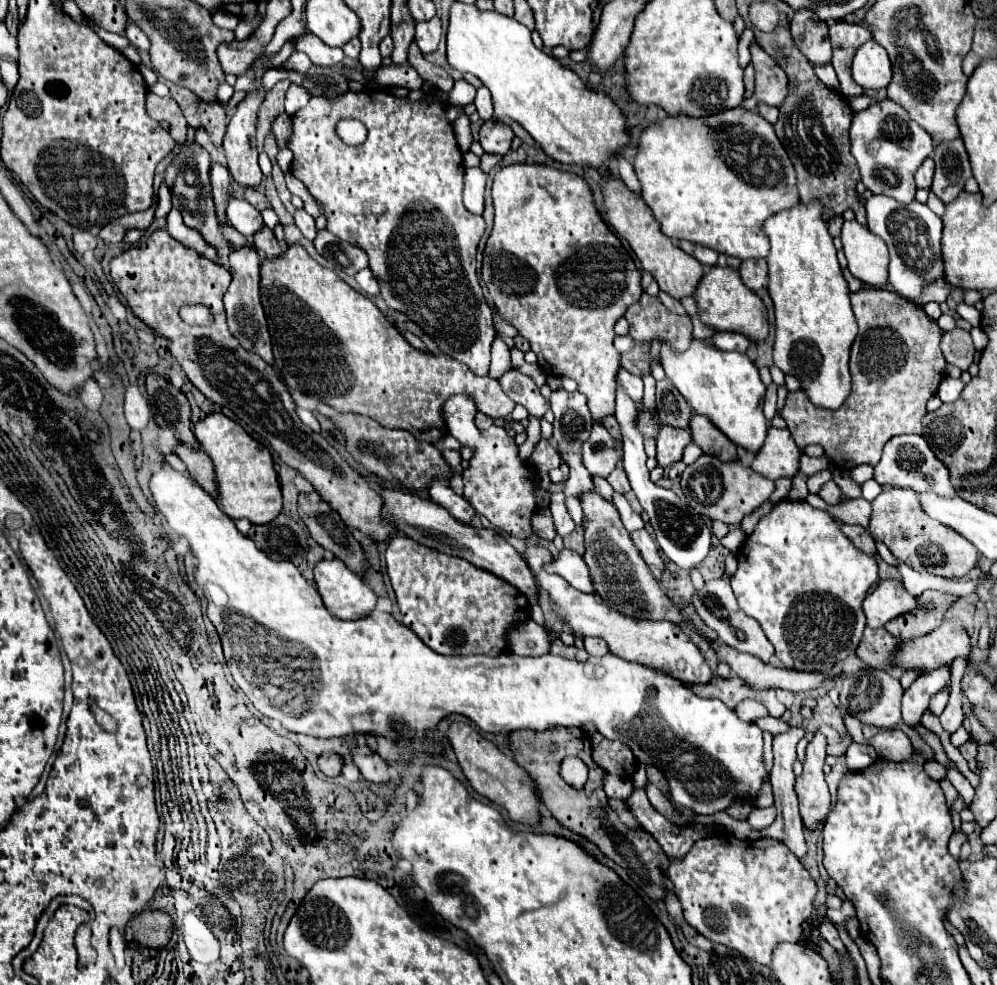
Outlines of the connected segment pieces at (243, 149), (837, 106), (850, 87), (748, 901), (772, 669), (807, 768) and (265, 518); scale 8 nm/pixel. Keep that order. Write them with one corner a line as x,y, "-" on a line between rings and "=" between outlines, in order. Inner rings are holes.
251,92
241,100
229,120
227,134
223,140
223,150
227,156
227,168
235,182
241,186
259,186
263,174
257,164
257,146
255,146
255,126
257,112
263,102
265,92
=
777,28
773,32
755,32
755,40
757,44
765,50
765,52
781,52
781,54
773,54
773,58
781,64
781,68
787,72
789,78
789,100
785,100
783,108
779,110
779,120
775,124
775,134
779,136
783,148
787,150
795,172
797,172
797,190
801,196
801,202
809,202
809,198
821,198
823,200
823,208
825,208
825,216
833,218
833,216
841,216
845,210
853,208
853,204
859,204
857,200
857,168
853,164
853,156
849,152
849,124
853,118
853,112
847,104
847,100
843,102
843,96
835,90
829,90
813,72
813,66
809,64
809,60
797,50
797,46
793,44
793,38
789,34
789,38
785,38
783,34
777,34
=
839,20
833,26
829,26
829,36
831,36
831,44
833,44
831,64
841,82
841,94
845,94
845,96
863,94
863,88
857,86
851,76
851,60
861,44
873,40
869,26
865,22
851,24
847,20
=
733,834
707,836
693,844
683,858
669,860
667,876
673,882
675,896
683,906
685,920
705,938
739,950
749,960
769,966
771,950
779,942
799,942
803,922
813,912
817,886
811,874
801,866
799,858
779,840
739,840
=
711,642
713,650
719,656
719,662
727,662
733,672
737,672
741,678
749,680
753,688
783,688
791,692
799,690
811,690
817,688
827,676
823,674
809,674
809,672
797,672
789,668
777,668
771,664
765,664
757,660
751,654
741,654
727,644
=
815,732
815,738
807,746
807,758
803,764
803,776
795,782
795,792
799,796
799,810
803,816
803,824
807,828
817,828
817,822
829,812
829,790
823,778
827,738
821,732
=
223,414
205,416
193,426
193,432
213,460
221,510
233,520
247,518
251,524
269,524
281,512
281,490
269,450

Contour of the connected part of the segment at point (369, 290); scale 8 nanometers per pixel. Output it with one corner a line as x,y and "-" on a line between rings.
369,268
359,270
359,272
355,274
355,282
357,282
359,290
361,290
361,292
365,292
365,294
371,294
371,296
377,296
377,294
379,294
377,280
373,280
373,274
371,274
371,270
369,270

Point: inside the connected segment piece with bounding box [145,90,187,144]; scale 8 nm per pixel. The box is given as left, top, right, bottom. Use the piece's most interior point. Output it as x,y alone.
161,109

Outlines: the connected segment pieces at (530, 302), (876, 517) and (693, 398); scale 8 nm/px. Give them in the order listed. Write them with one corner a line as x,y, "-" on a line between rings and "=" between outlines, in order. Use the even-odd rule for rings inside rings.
511,164
511,166
503,166
495,174
495,180
493,180
493,206
495,206
495,224
493,224
491,236
489,236
487,246
485,246
483,266
481,266
481,280
485,282
487,290
489,290
489,296
491,296
493,304
495,304
499,316
505,322
513,324
519,330
519,334
525,340
529,340
531,350
537,354
537,364
547,374
573,378
579,384
579,392
587,396
587,406
591,410
591,416
595,418
595,422
599,422
603,416
613,414
613,408
615,408
615,376
617,376
617,372
621,368
621,362
619,362
621,354
613,346
613,338
615,338
613,326
625,314
625,310
641,298
641,294
643,294
643,290
641,290
641,274
637,272
637,268
633,264
633,258
625,252
625,248
621,250
619,238
601,220
597,208
593,206
593,198
591,198
591,190
589,190
587,182
581,176
573,174
573,172
565,172
565,170
559,170
555,166
543,166
543,164
=
887,488
871,502
871,508
873,512
869,520
869,532
877,540
885,542
887,548
893,552
893,556
903,560
911,568
945,578
961,578
977,566
981,558
977,548
953,528
927,516
925,510
921,508
915,490
=
691,338
685,352
677,352
669,342
663,342
661,362
667,378
677,386
693,410
707,416
733,444
749,452
757,452
763,446
767,434
767,420
761,410
765,384
759,378
757,366
745,354
725,352
715,348
709,340

